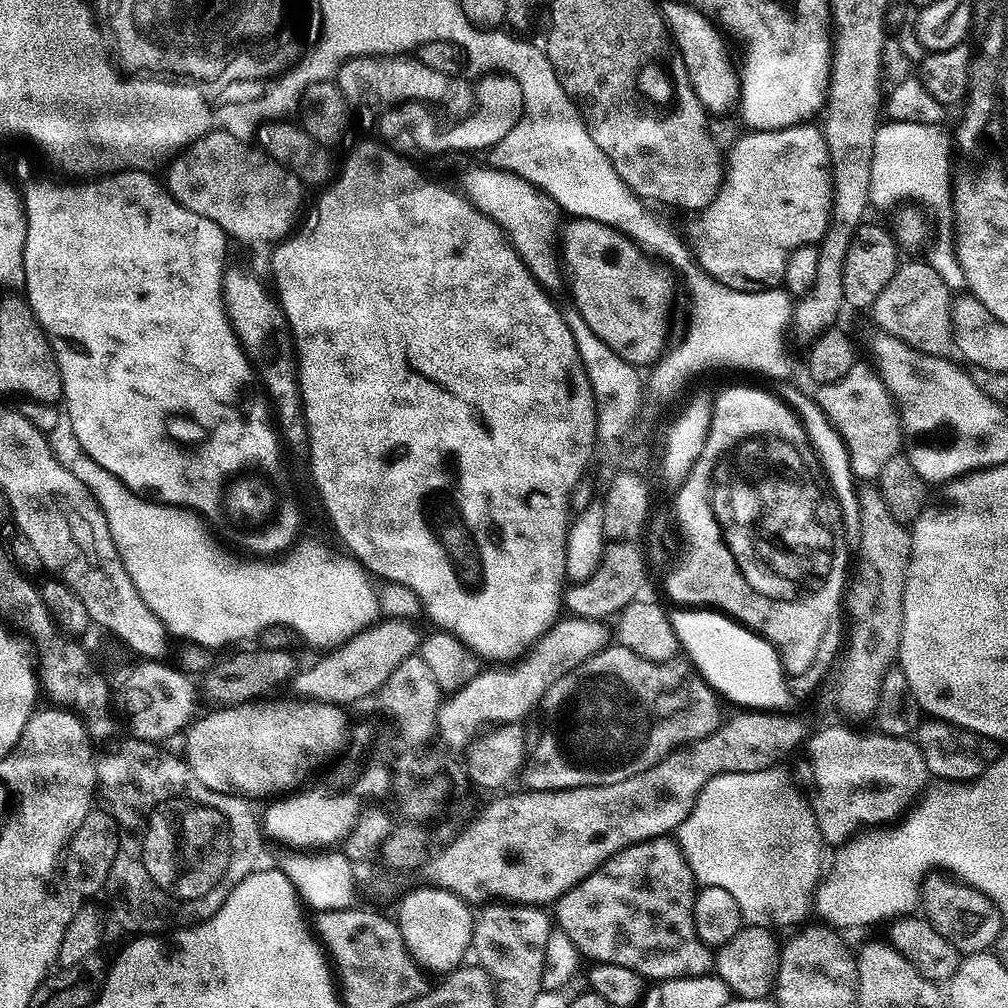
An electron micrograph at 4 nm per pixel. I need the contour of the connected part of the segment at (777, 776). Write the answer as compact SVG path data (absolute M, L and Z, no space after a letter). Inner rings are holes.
M780 766L746 774L718 774L710 778L710 782L702 786L694 810L690 810L674 836L697 885L705 888L718 886L726 890L734 902L738 902L741 917L749 924L760 924L764 928L781 930L787 924L799 925L808 908L810 912L813 907L816 889L826 872L826 841L820 835L813 805L800 797L799 790Z

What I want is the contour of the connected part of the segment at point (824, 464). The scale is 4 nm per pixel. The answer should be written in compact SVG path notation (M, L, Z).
M788 388L782 392L784 402L791 410L797 413L802 426L807 434L808 441L814 449L819 459L820 466L836 495L836 500L840 504L840 512L843 514L844 540L850 550L856 550L862 542L862 514L860 512L860 502L856 494L856 479L852 473L852 463L849 460L849 452L846 450L845 443L838 435L837 430L833 427L829 419L826 418L825 412L821 410L815 399L808 393L799 392L796 388Z

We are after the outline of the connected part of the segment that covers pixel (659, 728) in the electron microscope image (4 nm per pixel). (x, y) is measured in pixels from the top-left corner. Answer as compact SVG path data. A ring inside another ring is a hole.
M616 642L611 646L604 647L598 653L594 653L588 659L580 661L576 668L570 669L556 681L550 683L548 687L552 692L549 692L548 689L544 692L548 698L548 704L540 701L538 705L538 713L540 713L538 732L544 736L544 740L540 740L540 748L530 748L530 756L540 760L540 764L536 764L536 768L540 768L540 772L522 772L522 780L532 780L531 791L533 792L553 792L563 788L585 788L586 786L610 786L614 782L622 782L622 778L630 778L650 766L654 766L659 760L675 752L677 748L683 748L684 745L690 744L698 738L706 738L706 734L718 730L722 723L722 715L720 716L721 697L713 691L711 685L700 676L694 667L687 663L684 663L685 665L680 663L659 664L652 662L634 654L634 650L623 648L619 642Z

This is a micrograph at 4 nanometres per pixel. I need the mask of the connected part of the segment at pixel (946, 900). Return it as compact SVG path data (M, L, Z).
M935 879L925 880L922 889L923 915L928 923L962 954L989 951L997 943L1002 931L1000 911L994 907L992 899L958 879Z

